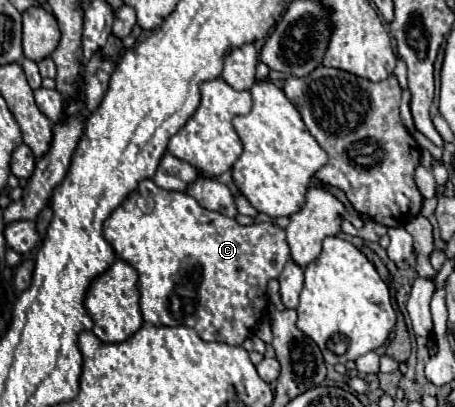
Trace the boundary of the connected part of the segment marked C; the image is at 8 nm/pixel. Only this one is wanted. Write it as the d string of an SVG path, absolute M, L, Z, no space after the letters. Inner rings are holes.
M142 180L136 188L134 194L130 194L104 222L104 238L112 244L116 256L124 262L128 262L136 272L138 272L138 292L140 292L140 310L142 310L142 318L144 322L150 322L156 326L156 322L160 322L162 326L190 326L196 330L196 334L204 340L204 342L226 342L232 346L240 346L248 336L252 336L260 324L260 318L264 314L264 308L268 304L266 298L266 284L270 278L278 278L278 274L282 272L284 264L290 260L290 248L286 244L286 234L280 226L272 224L272 222L260 222L260 224L252 224L252 226L240 226L236 220L220 214L220 212L212 212L202 208L192 196L184 194L184 192L172 192L172 190L162 190L158 188L152 180ZM136 196L150 196L154 198L154 210L152 212L142 212L136 206Z

